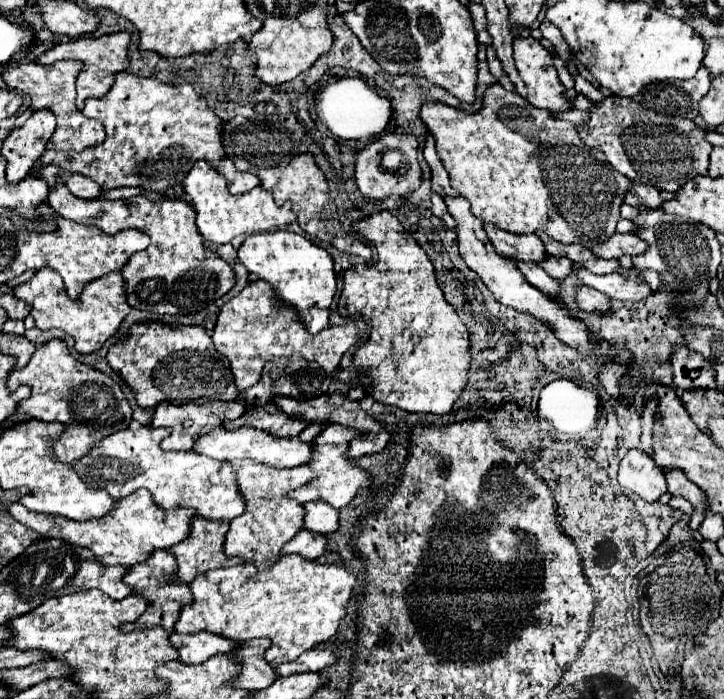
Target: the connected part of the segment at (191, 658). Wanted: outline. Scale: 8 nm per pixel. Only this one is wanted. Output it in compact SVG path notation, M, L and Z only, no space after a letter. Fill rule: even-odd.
M213 632L201 634L171 634L171 644L179 652L179 660L185 664L201 664L215 654L229 654L241 646L241 642L217 636Z

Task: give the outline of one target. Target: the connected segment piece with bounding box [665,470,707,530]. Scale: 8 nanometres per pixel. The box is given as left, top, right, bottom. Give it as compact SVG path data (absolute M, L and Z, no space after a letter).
M667 470L665 478L667 478L667 486L669 486L671 494L683 496L685 500L689 500L693 504L693 516L691 516L689 526L691 526L691 530L697 530L699 524L703 522L705 510L707 510L705 492L699 486L695 486L691 480L687 480L685 474L681 474L681 470Z

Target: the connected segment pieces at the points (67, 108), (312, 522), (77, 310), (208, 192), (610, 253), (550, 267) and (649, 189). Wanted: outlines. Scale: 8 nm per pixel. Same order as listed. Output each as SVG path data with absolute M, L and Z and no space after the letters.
M55 62L51 66L43 66L43 64L21 64L17 68L7 68L3 72L3 80L7 82L7 86L11 90L23 92L31 98L31 110L41 110L47 108L57 116L57 130L53 134L53 138L49 140L49 150L87 150L93 148L97 144L101 144L105 140L105 128L101 120L93 120L87 118L85 114L81 114L75 106L75 80L79 76L79 72L83 70L81 62Z
M307 502L305 504L305 528L319 534L331 534L339 528L339 512L327 502Z
M41 268L37 274L15 288L13 292L19 300L25 300L33 312L31 316L35 318L37 328L61 328L69 336L75 338L75 350L81 354L91 354L99 350L111 336L117 334L121 322L127 318L131 312L131 306L127 304L127 294L125 294L125 280L123 276L117 274L107 274L105 278L99 278L97 282L91 282L85 286L81 294L81 302L75 302L67 296L65 286L61 276L53 268Z
M199 160L197 164L193 164L191 172L185 178L185 192L193 198L193 206L197 210L197 228L207 242L225 244L235 236L269 232L269 230L275 230L295 220L295 216L287 212L285 208L277 206L273 202L271 192L263 190L261 186L253 188L247 194L233 196L227 190L227 180L205 160Z
M613 234L609 242L599 242L591 248L599 258L621 258L623 254L637 256L647 250L647 242L635 234Z
M547 256L545 262L541 262L541 268L551 276L551 278L565 278L573 272L573 262L569 258L555 258L555 256Z
M633 184L633 190L629 190L629 194L625 196L625 202L629 206L645 206L645 208L661 208L663 202L671 200L673 194L665 192L665 190L657 190L655 186L641 186L641 184Z

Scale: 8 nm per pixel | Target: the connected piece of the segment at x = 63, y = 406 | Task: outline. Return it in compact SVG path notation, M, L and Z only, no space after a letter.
M59 338L41 344L25 368L13 370L9 382L27 384L33 390L31 398L23 400L19 406L23 412L37 420L61 422L67 428L59 442L53 442L53 454L59 462L75 462L83 458L101 438L125 430L133 418L133 410L121 386L103 372L77 362L67 344Z

